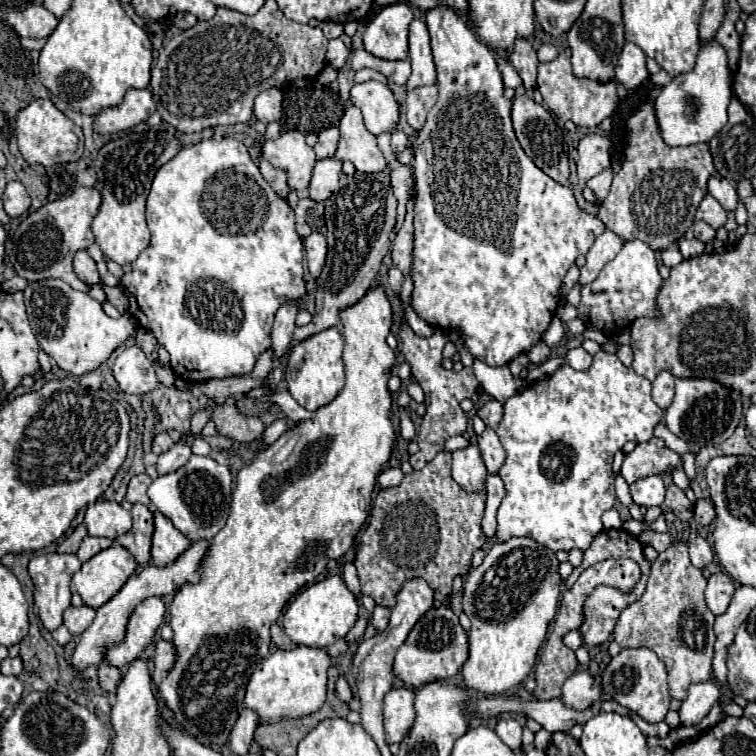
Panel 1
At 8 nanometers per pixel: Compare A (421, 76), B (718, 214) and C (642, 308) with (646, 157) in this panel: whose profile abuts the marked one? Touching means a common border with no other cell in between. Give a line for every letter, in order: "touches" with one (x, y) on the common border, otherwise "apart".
A: apart
B: touches (698, 204)
C: touches (644, 243)

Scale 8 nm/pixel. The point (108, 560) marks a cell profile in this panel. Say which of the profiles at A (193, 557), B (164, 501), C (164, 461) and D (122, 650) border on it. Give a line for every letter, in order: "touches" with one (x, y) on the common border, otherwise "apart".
A: touches (118, 590)
B: apart
C: apart
D: apart

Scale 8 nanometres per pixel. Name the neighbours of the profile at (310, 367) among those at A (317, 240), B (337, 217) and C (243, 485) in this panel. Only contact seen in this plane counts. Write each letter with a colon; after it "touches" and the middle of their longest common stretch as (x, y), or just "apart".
A: apart
B: touches (313, 335)
C: touches (343, 372)

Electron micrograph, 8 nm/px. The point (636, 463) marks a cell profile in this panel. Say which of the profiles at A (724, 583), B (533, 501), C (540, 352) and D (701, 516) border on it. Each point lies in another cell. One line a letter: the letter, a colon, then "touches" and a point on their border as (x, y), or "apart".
A: apart
B: touches (645, 441)
C: apart
D: apart

